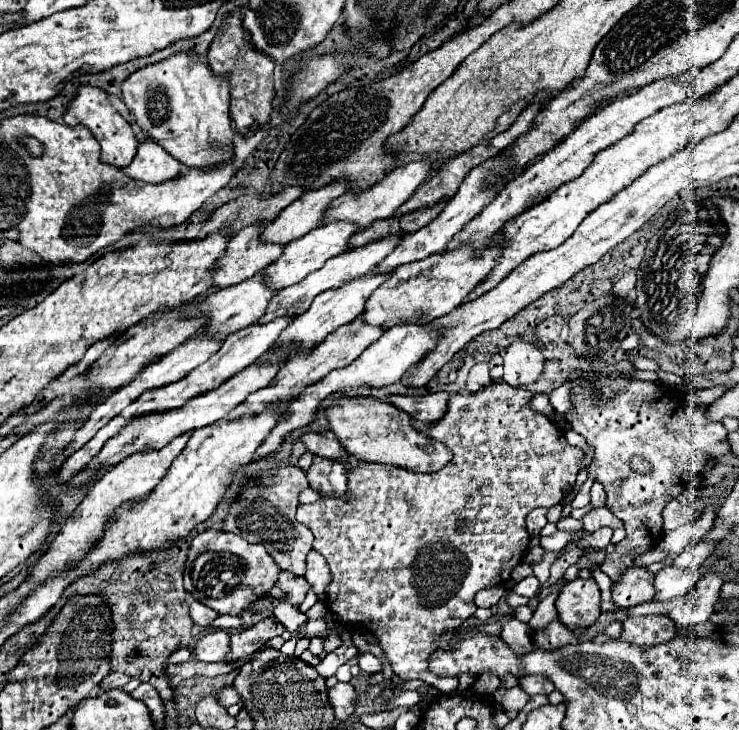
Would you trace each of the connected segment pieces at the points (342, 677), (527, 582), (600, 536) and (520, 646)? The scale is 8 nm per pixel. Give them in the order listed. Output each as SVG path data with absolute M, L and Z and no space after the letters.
M357 654L357 656L353 657L351 660L349 660L349 662L343 664L338 668L335 676L339 682L349 682L352 679L349 668L354 665L357 665L358 661L359 661L359 654Z
M529 576L529 578L521 580L521 582L513 588L513 592L521 594L521 596L527 596L527 598L533 598L533 596L537 594L537 590L539 590L539 580L537 580L535 576Z
M599 528L597 532L585 536L581 540L581 544L583 544L583 548L607 548L607 544L611 540L611 534L613 534L611 528Z
M509 618L503 622L503 640L513 646L513 652L517 652L521 656L521 652L529 652L529 648L533 648L533 636L529 636L531 628L523 622L519 622L517 618Z

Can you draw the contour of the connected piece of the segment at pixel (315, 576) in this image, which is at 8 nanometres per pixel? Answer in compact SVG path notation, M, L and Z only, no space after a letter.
M311 550L309 556L307 556L307 574L305 574L305 580L309 582L313 592L319 596L319 600L325 600L323 594L325 594L327 584L331 582L331 572L329 572L329 566L327 566L325 558L319 556L315 550Z

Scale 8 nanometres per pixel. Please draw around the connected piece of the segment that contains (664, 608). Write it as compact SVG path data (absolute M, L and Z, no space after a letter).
M709 574L705 576L697 588L683 598L675 598L669 602L645 602L635 608L627 608L625 614L629 616L647 616L647 614L665 614L669 616L681 630L679 636L687 636L689 628L707 622L711 618L713 604L719 598L719 590L723 586L723 580L719 574Z

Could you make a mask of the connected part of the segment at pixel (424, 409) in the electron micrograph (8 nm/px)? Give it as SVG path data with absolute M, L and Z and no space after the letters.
M437 392L437 394L425 394L425 396L389 396L389 400L397 408L407 412L411 418L423 424L433 424L441 420L441 416L445 416L449 392Z

